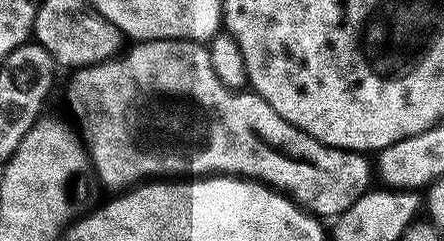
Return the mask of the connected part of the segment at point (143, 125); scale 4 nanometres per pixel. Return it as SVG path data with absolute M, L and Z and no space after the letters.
M143 41L141 43L134 43L125 50L124 55L119 55L109 61L101 61L99 65L87 65L84 69L73 70L72 76L74 77L70 81L70 85L74 88L74 97L78 100L78 105L82 108L82 126L84 132L84 143L88 148L90 159L94 163L94 171L99 182L102 181L108 188L114 189L110 191L129 191L139 183L149 182L151 179L201 179L203 177L209 177L211 175L225 175L228 177L240 177L243 179L249 179L251 181L260 181L263 185L268 185L270 188L277 190L278 192L285 194L294 202L297 208L319 218L319 219L333 219L338 214L344 212L344 210L356 200L359 195L367 192L371 188L370 177L372 181L372 167L366 163L367 158L361 153L352 153L348 149L334 149L330 145L321 145L316 139L312 139L312 135L308 135L304 131L300 131L296 127L292 127L288 123L288 119L280 119L280 115L276 115L276 111L272 111L272 107L268 107L268 103L259 97L257 93L253 91L235 91L224 87L224 83L220 83L220 79L216 79L216 71L212 71L212 59L210 58L210 50L205 44L196 41Z

